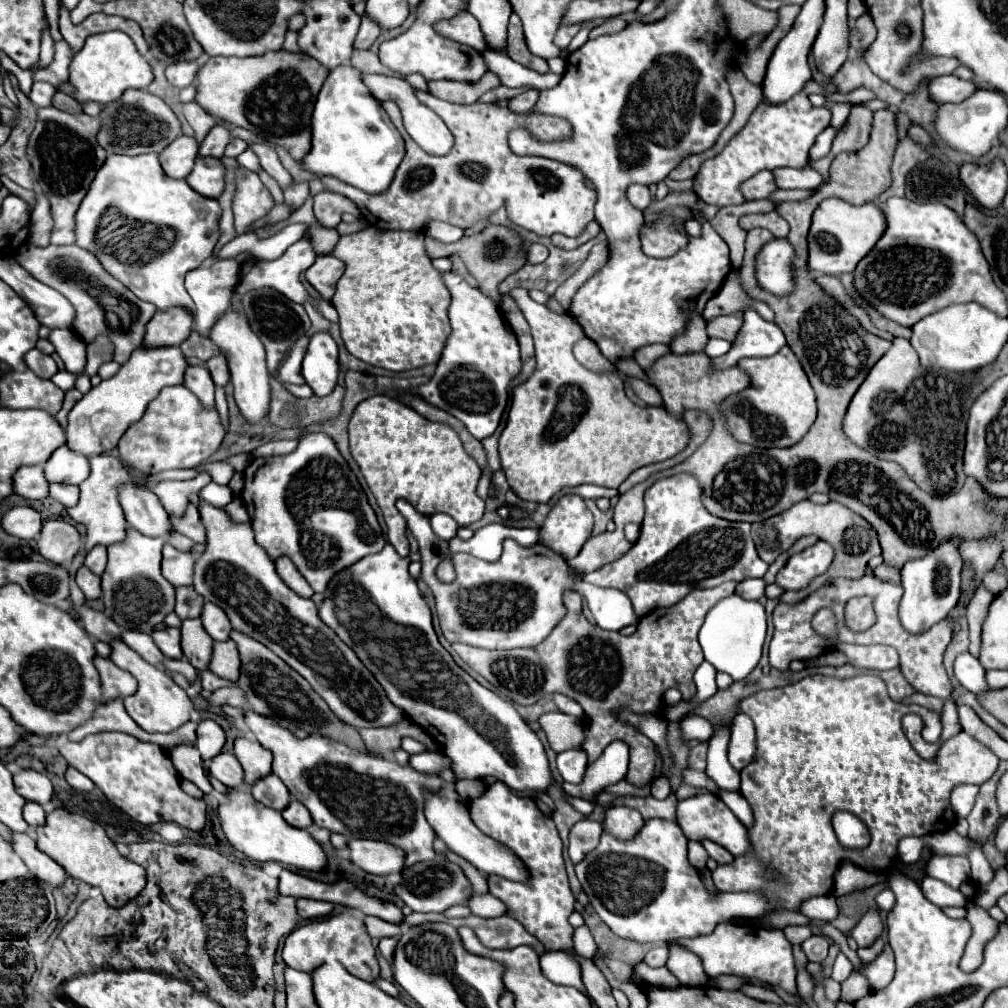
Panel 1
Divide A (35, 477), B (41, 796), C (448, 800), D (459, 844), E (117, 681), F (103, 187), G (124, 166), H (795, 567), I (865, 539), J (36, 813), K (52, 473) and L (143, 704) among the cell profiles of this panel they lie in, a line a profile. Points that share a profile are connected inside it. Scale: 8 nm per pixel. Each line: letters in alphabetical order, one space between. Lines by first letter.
A
B
C D
E
F G
H
I
J
K
L

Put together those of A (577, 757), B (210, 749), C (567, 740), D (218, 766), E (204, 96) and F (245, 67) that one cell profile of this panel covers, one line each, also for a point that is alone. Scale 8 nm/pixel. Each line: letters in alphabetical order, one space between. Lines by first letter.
A
B
C
D
E F

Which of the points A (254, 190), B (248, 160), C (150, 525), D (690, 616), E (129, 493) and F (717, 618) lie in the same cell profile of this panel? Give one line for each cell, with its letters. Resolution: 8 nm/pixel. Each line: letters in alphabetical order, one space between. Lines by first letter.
A
B
C E
D
F

